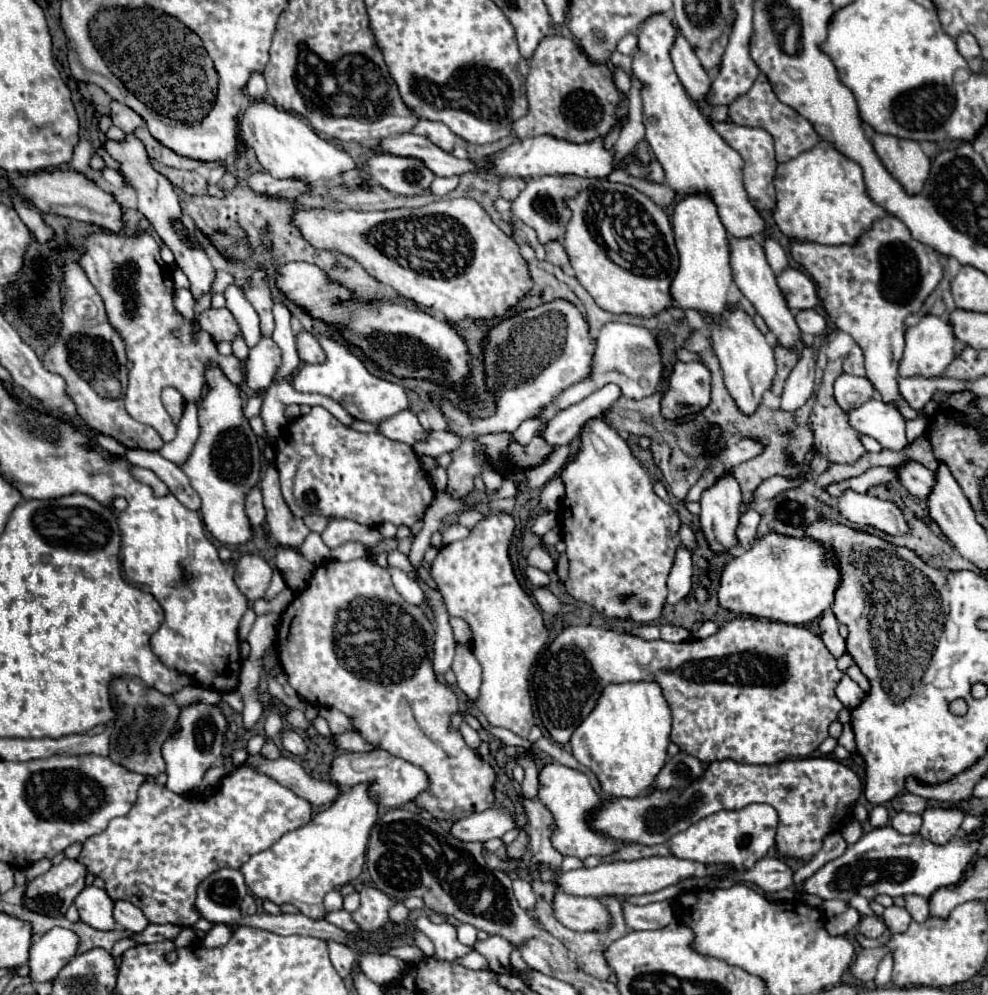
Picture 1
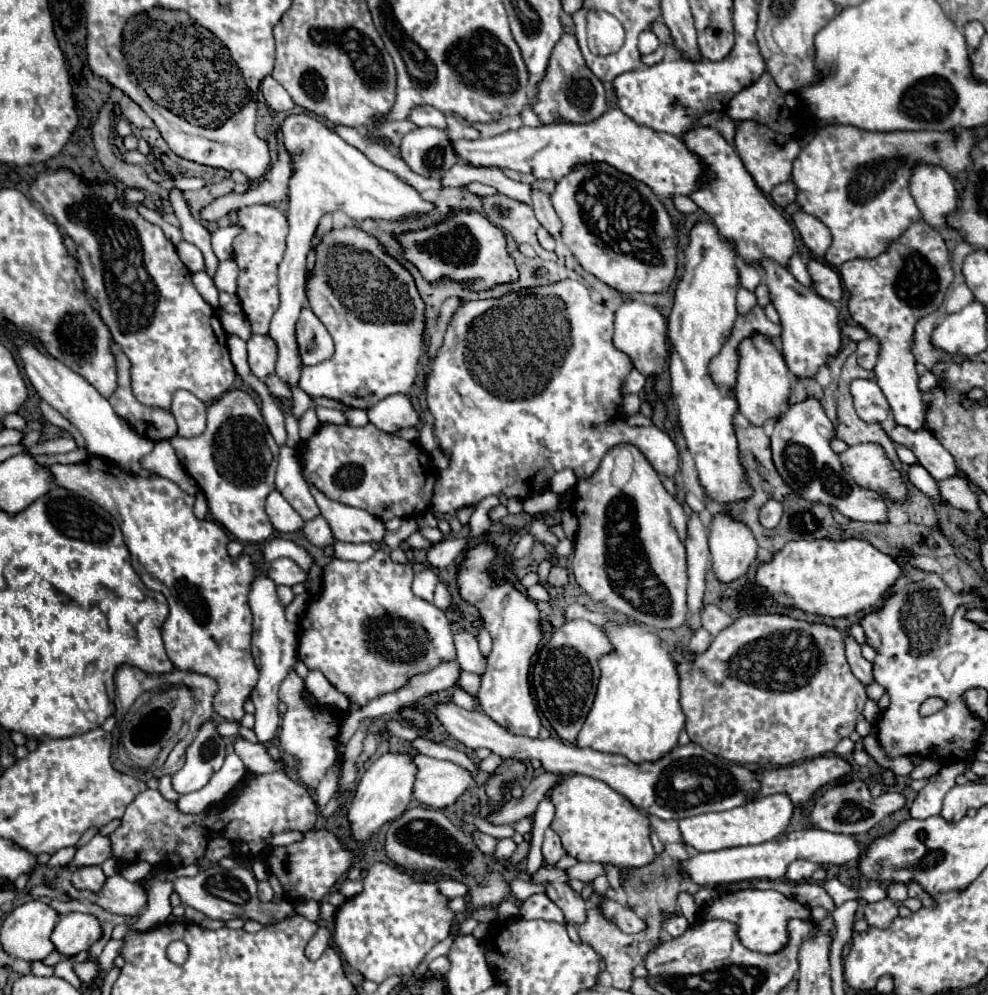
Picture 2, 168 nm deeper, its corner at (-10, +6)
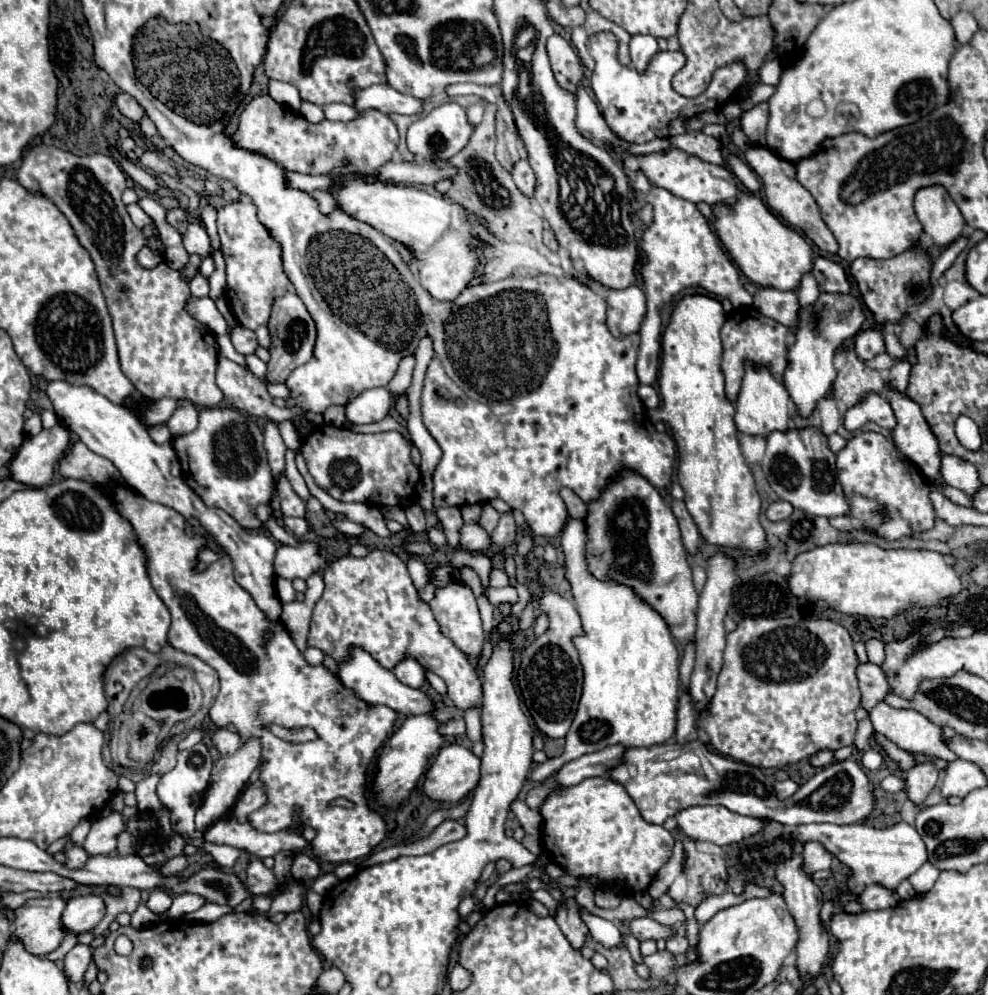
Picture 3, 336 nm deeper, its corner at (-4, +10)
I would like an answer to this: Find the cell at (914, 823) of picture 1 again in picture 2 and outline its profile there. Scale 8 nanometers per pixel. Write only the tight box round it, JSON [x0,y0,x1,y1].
[910,762,968,820]

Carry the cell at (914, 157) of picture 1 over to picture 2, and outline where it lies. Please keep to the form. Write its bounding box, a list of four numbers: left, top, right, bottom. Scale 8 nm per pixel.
[910,164,958,230]

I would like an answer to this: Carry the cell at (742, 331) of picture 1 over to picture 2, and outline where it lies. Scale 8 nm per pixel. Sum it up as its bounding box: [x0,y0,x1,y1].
[736,332,790,426]

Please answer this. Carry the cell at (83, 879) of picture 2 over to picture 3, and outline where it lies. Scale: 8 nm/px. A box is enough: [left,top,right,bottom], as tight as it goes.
[66,846,88,868]

